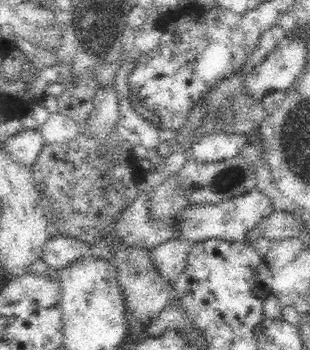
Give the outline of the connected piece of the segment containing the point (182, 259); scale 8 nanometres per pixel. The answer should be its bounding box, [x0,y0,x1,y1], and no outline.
[149,238,192,284]

